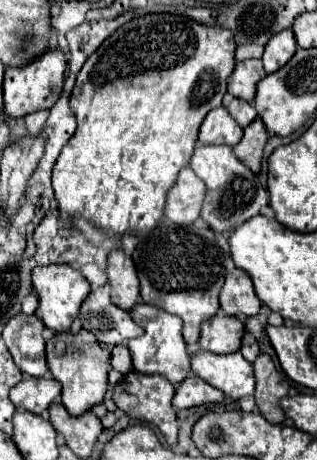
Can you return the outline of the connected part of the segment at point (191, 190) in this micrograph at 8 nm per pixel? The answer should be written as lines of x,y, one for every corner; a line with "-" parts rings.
183,167
177,183
167,193
165,217
175,225
191,225
199,217
203,193
203,181
195,177
191,167

